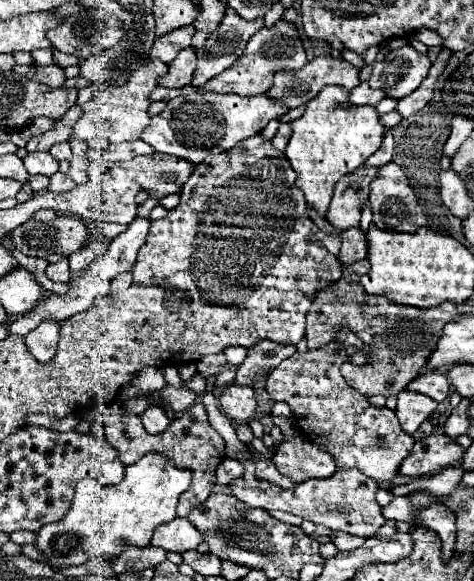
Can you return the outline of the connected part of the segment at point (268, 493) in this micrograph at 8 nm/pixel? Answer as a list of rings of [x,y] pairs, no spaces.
[[[243,459],[241,465],[245,469],[243,475],[239,479],[235,479],[229,487],[231,487],[231,493],[239,501],[247,503],[249,507],[287,511],[301,519],[321,523],[329,529],[365,537],[365,539],[375,535],[379,531],[379,527],[385,523],[385,519],[381,515],[381,507],[375,501],[375,493],[379,489],[377,483],[373,479],[365,477],[363,473],[359,473],[357,469],[341,469],[341,471],[335,471],[335,475],[329,479],[309,479],[305,483],[299,483],[295,489],[283,489],[265,479],[259,479],[255,475],[253,459]]]

